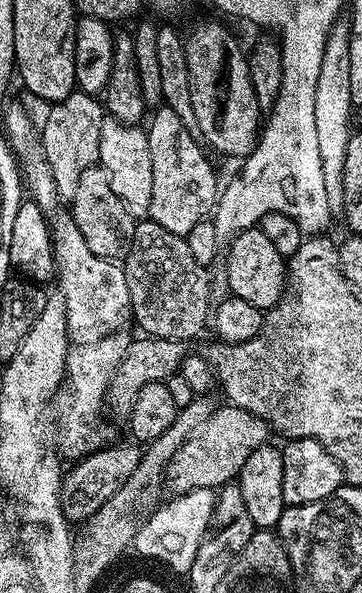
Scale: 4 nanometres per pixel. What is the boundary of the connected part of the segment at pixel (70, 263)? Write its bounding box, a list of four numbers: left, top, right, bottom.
[50,213,131,344]

